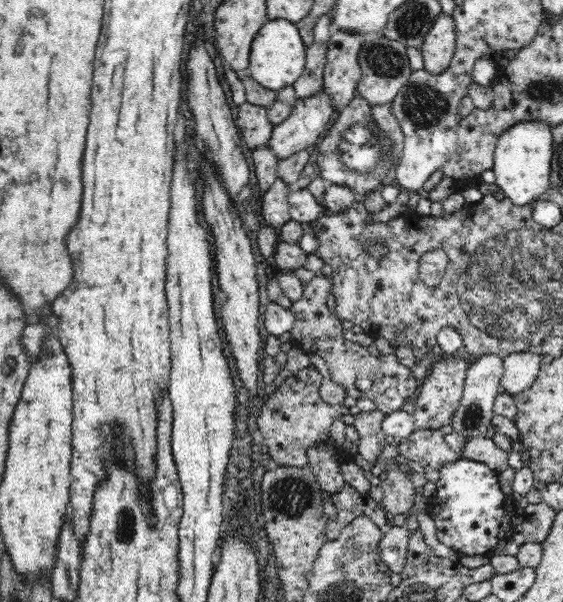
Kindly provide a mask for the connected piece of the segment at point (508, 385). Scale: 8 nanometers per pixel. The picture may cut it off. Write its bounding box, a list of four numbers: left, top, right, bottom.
[501,352,541,395]

